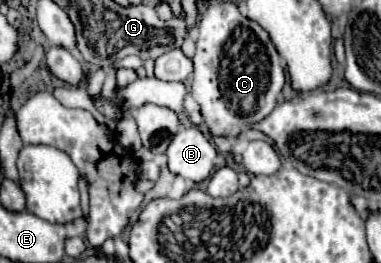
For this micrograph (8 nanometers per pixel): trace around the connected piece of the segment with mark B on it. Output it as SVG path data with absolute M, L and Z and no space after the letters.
M182 128L166 150L168 170L192 182L204 182L216 168L218 152L212 142L196 128Z

